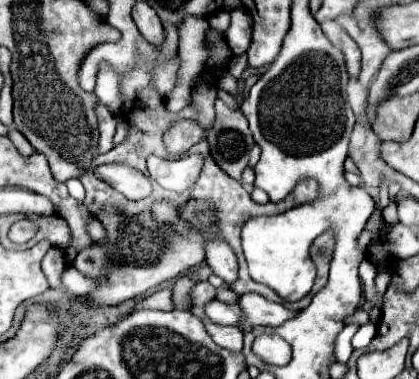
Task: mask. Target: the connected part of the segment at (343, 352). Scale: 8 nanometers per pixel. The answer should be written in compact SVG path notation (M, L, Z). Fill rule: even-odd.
M348 324L342 332L340 332L340 336L336 338L336 358L338 358L338 362L346 362L348 358L350 358L350 354L352 354L352 336L356 334L356 330L358 330L360 326L358 324Z

